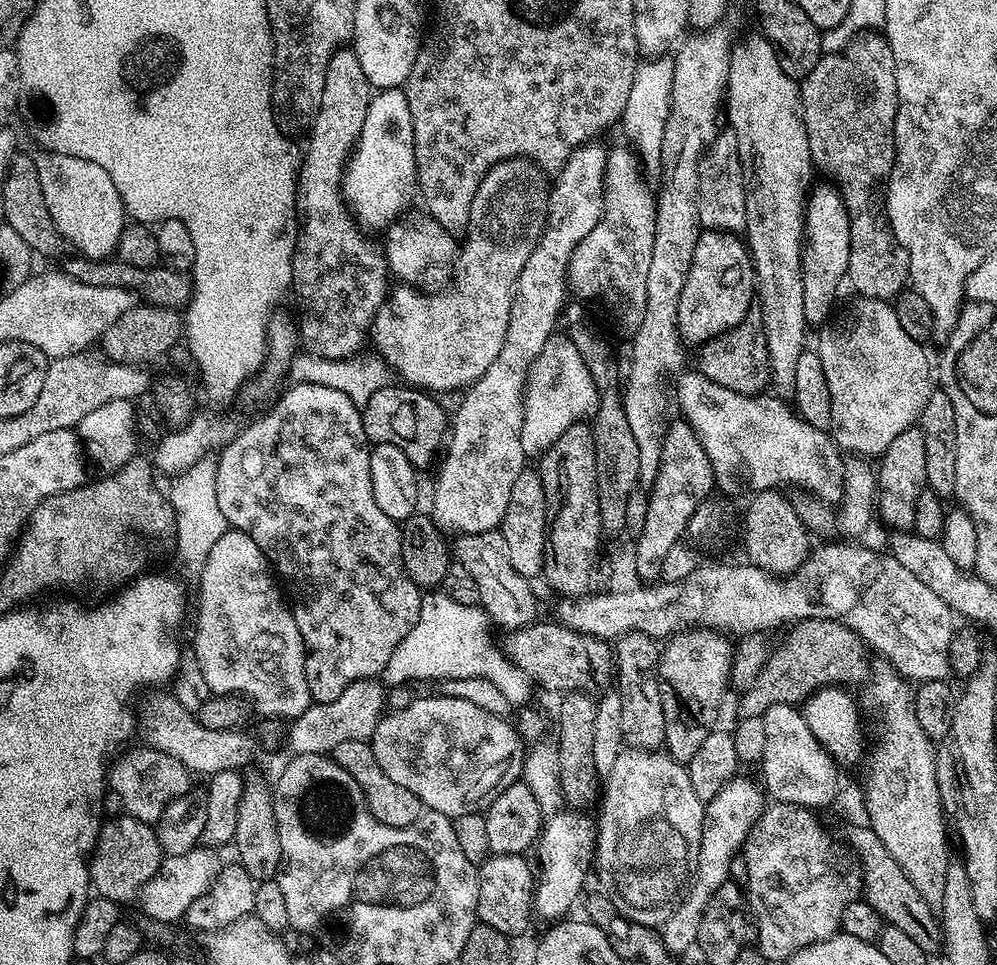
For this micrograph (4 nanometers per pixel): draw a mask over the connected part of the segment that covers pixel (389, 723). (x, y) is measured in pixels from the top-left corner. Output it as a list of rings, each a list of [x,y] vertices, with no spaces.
[[[423,696],[410,706],[389,711],[374,729],[370,743],[378,766],[386,778],[418,794],[425,809],[449,818],[484,812],[505,783],[504,775],[521,775],[519,731],[472,700]]]

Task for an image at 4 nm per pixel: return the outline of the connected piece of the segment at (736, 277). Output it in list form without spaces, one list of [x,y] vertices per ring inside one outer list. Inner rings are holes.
[[[715,230],[701,231],[698,242],[694,246],[694,258],[690,262],[690,270],[682,278],[683,286],[680,295],[675,297],[676,311],[674,317],[677,320],[677,330],[680,335],[681,341],[685,345],[696,344],[695,346],[703,346],[720,336],[723,332],[729,332],[734,326],[738,326],[746,318],[746,314],[751,308],[754,307],[754,273],[752,271],[752,257],[748,255],[748,250],[745,241],[739,235],[731,232],[718,232]]]

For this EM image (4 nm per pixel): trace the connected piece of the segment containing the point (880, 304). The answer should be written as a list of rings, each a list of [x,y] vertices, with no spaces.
[[[863,298],[856,301],[848,328],[822,333],[820,345],[815,345],[814,351],[820,355],[826,386],[830,386],[830,436],[836,447],[845,453],[853,452],[856,458],[879,458],[884,455],[886,446],[902,434],[902,430],[913,427],[919,421],[926,398],[934,391],[934,376],[928,373],[925,345],[914,341],[902,330],[895,307],[889,301]]]

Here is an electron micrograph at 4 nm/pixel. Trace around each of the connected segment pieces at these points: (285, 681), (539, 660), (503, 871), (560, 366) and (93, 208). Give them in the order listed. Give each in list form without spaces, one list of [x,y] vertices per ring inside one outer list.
[[[226,531],[206,559],[198,581],[200,613],[196,616],[196,664],[205,685],[217,697],[235,694],[256,703],[264,716],[292,722],[314,703],[304,669],[302,634],[292,617],[292,609],[280,597],[280,588],[264,552],[244,532]]]
[[[534,622],[524,628],[509,631],[505,635],[507,637],[504,644],[502,643],[505,656],[524,672],[529,681],[537,687],[540,685],[546,690],[560,692],[559,694],[579,691],[595,692],[594,690],[604,687],[609,678],[611,681],[614,672],[614,656],[611,647],[603,639],[583,635],[578,630],[568,630],[558,624],[540,623]]]
[[[514,854],[491,855],[478,868],[476,919],[509,938],[522,935],[534,921],[533,900],[538,880],[526,861],[524,856]]]
[[[563,331],[553,332],[548,337],[546,346],[542,346],[542,354],[538,354],[532,369],[528,372],[520,439],[525,457],[543,457],[552,449],[554,442],[558,442],[558,438],[566,434],[566,430],[570,430],[585,418],[592,418],[598,402],[599,394],[574,342]]]
[[[47,150],[37,153],[33,160],[38,170],[42,198],[55,228],[79,255],[89,260],[109,259],[119,249],[120,237],[126,229],[124,204],[110,174],[102,166],[73,155]]]

